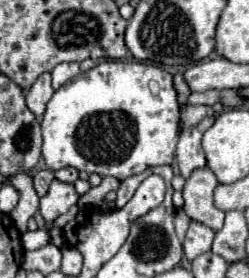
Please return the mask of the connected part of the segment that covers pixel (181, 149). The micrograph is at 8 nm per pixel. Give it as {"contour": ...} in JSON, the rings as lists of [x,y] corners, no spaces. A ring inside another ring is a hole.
{"contour":[[[196,127],[190,129],[182,129],[180,133],[180,141],[176,147],[176,161],[180,167],[180,175],[186,179],[196,167],[204,167],[206,165],[206,157],[202,151],[202,133]]]}

